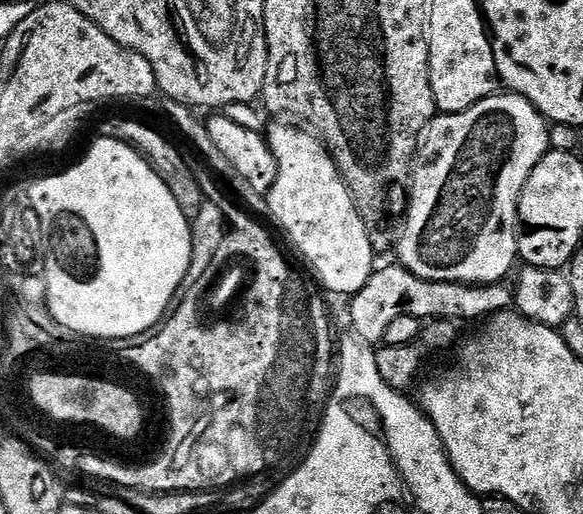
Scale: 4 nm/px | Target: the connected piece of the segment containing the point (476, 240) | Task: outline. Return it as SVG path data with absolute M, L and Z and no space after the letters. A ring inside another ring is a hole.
M500 92L482 98L459 114L440 113L432 118L421 135L411 168L407 212L397 239L398 265L434 282L484 286L504 281L506 274L516 269L519 258L519 197L525 180L529 180L533 168L546 156L550 144L547 119L520 94Z

